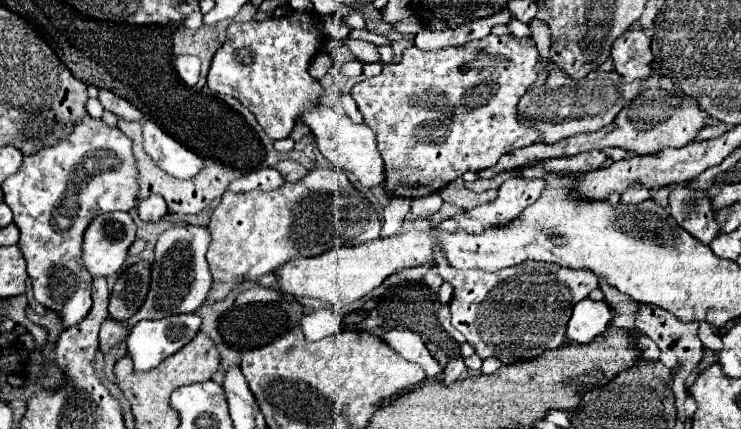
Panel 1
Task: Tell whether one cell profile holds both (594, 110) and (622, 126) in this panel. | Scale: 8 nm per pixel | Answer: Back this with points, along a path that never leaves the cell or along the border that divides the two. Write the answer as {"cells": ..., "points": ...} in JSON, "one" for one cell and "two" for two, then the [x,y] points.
{"cells":"two","points":[[551,144],[570,136],[597,132],[609,126],[622,111],[622,108],[631,104],[631,101],[638,97],[638,94],[642,91]]}

